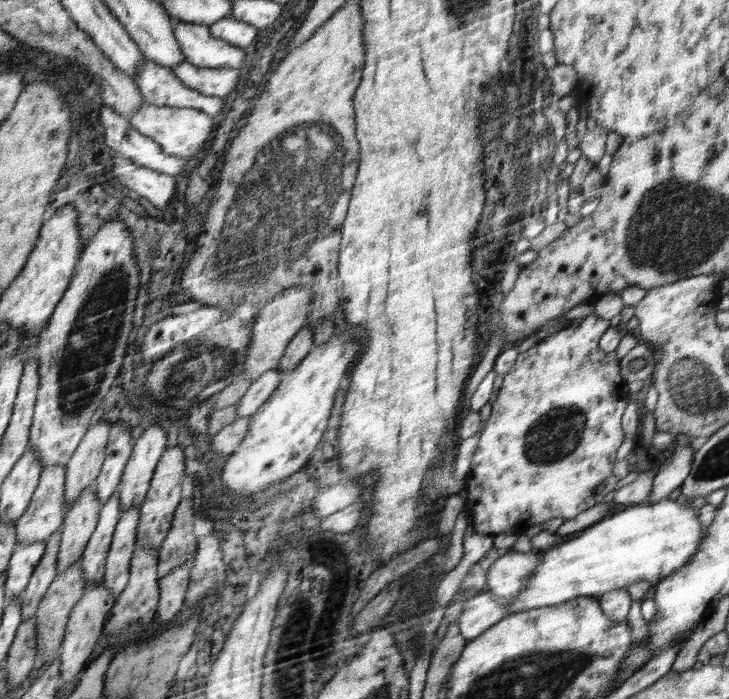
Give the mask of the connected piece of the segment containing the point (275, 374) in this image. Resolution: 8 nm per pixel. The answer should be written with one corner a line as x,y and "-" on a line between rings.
278,367
260,375
237,403
237,418
253,415
276,390
283,376
284,373
279,371

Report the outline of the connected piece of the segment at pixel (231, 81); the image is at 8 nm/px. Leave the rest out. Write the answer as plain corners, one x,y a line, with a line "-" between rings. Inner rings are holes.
182,61
173,73
189,88
222,98
234,92
240,80
240,71
234,68
198,68
188,61

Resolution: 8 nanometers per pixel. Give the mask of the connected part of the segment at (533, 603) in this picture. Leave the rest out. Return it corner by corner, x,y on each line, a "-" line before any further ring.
666,499
665,501
655,504
629,505
626,510
622,510
622,512
618,512
618,514
610,516
610,518
604,518
598,523
592,525
592,527
583,530
580,533
580,536
568,539
566,542
559,542
554,547
540,553
540,563
538,563
537,570
533,572
529,584
527,584
513,599
503,601
506,608
509,610
509,614
507,615
518,613
520,610
528,610
528,608
552,607
554,604
570,602
572,599
581,597
598,598
607,592
619,588
626,588
629,584
637,583
640,580
648,580
652,583
658,583
660,580
665,579
668,575
673,575
679,568
684,567
686,563
689,563
689,561
697,555
698,548
701,547
701,543
705,540
706,530
706,527
702,526
701,522
698,521
697,510
689,507
685,500
682,499
675,502
670,499

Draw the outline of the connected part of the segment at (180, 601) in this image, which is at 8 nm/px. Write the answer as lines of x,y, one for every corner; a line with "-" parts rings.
188,559
160,580
160,604
158,604
158,620
166,624
172,620
184,606
185,594
189,585
189,574
194,560

